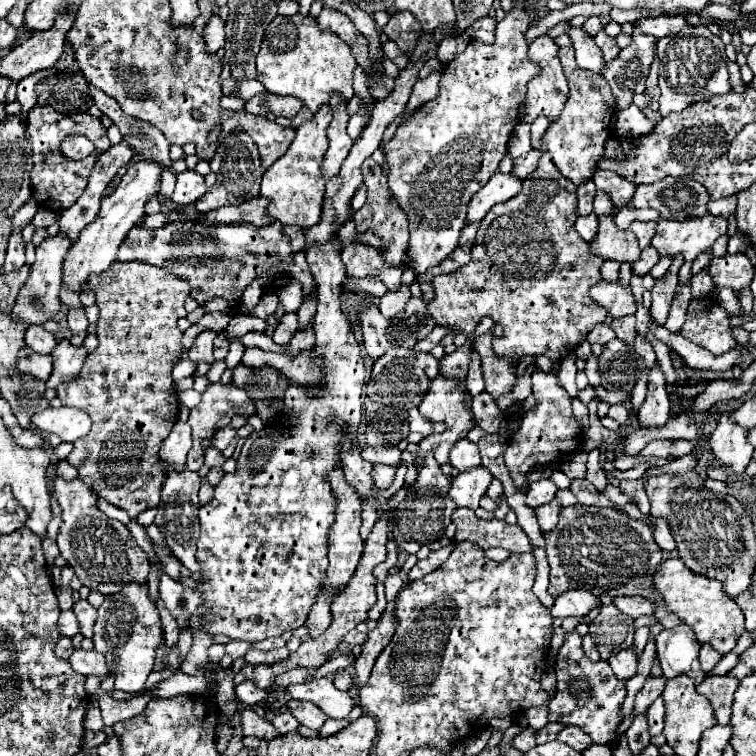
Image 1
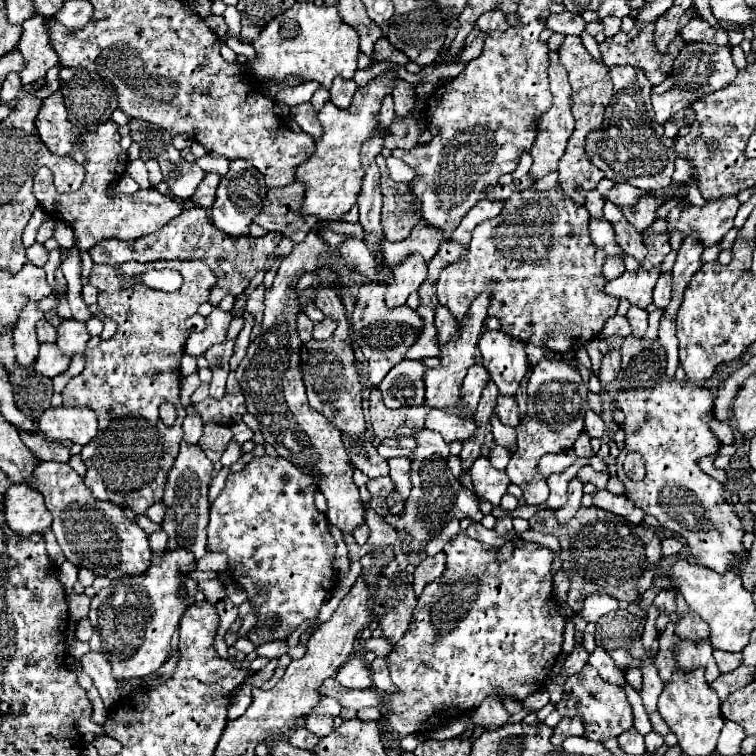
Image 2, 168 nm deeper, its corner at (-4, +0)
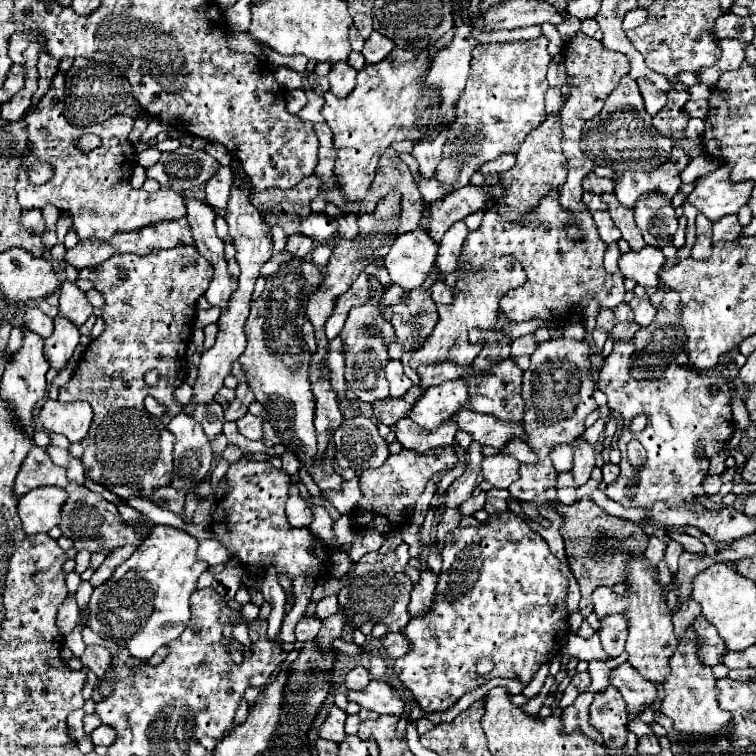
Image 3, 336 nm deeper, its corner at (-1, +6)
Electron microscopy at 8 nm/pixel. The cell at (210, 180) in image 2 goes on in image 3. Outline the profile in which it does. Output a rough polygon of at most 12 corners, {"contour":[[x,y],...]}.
{"contour":[[231,168],[219,174],[205,184],[207,204],[225,208],[231,184]]}

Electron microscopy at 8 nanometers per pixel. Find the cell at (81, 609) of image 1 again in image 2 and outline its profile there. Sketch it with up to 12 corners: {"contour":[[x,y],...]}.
{"contour":[[70,592],[66,596],[70,618],[82,620],[88,616],[90,598]]}

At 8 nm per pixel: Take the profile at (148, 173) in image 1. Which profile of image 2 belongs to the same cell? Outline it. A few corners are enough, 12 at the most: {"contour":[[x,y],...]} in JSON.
{"contour":[[144,160],[128,164],[126,172],[142,186],[150,188]]}

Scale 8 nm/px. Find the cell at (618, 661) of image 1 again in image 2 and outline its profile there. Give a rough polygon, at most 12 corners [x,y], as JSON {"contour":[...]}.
{"contour":[[630,684],[628,702],[634,712],[634,726],[642,736],[652,732],[642,698]]}

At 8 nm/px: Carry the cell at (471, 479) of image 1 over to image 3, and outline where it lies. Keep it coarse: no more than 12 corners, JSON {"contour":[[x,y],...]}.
{"contour":[[507,456],[483,460],[483,478],[495,488],[509,488],[519,462]]}

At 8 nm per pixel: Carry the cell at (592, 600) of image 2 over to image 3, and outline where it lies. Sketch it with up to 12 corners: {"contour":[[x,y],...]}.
{"contour":[[629,560],[631,590],[593,592],[593,612],[627,614],[629,664],[663,682],[677,648],[671,612],[643,560]]}

